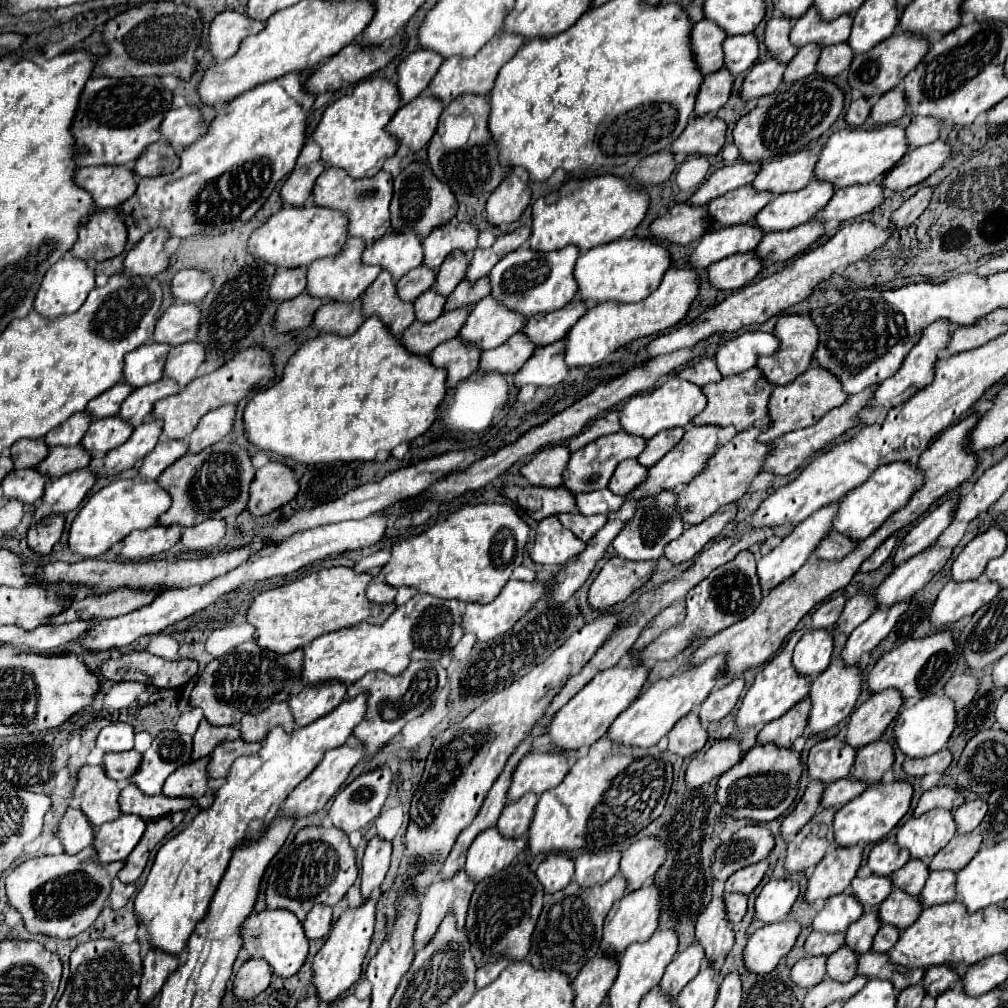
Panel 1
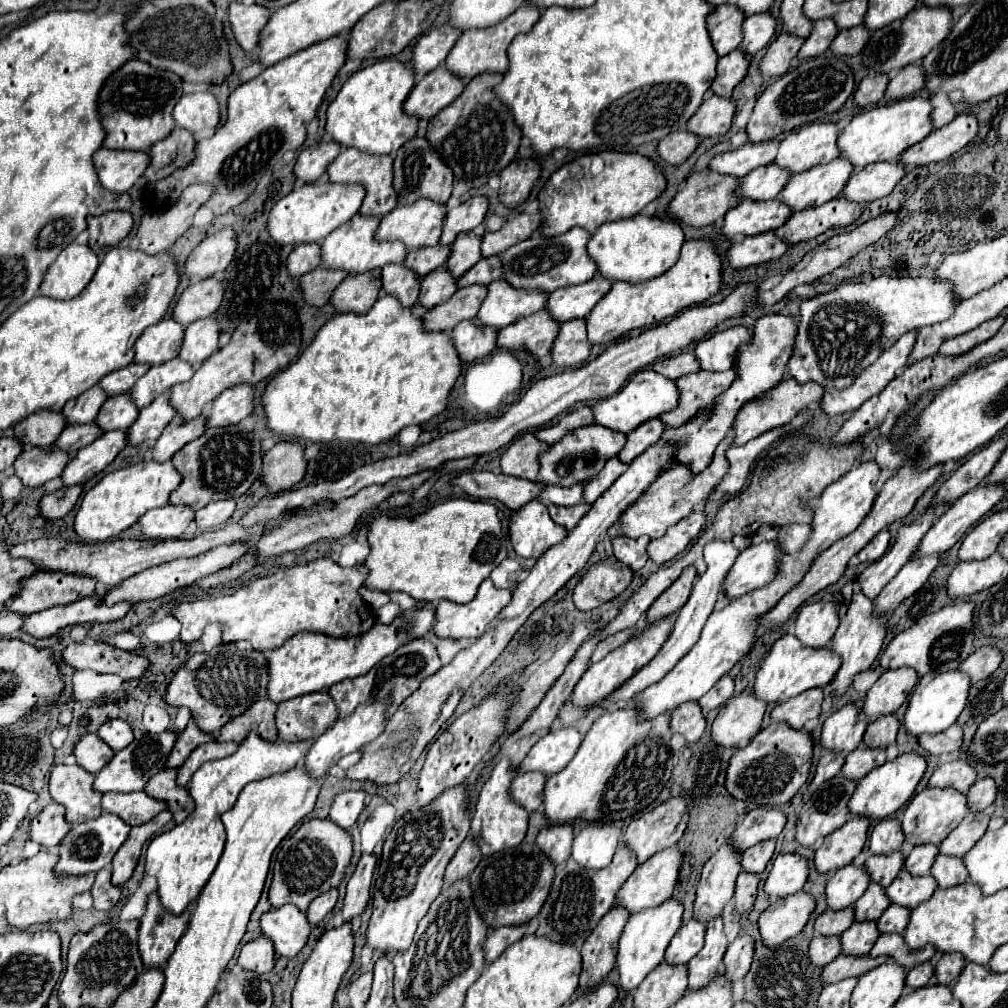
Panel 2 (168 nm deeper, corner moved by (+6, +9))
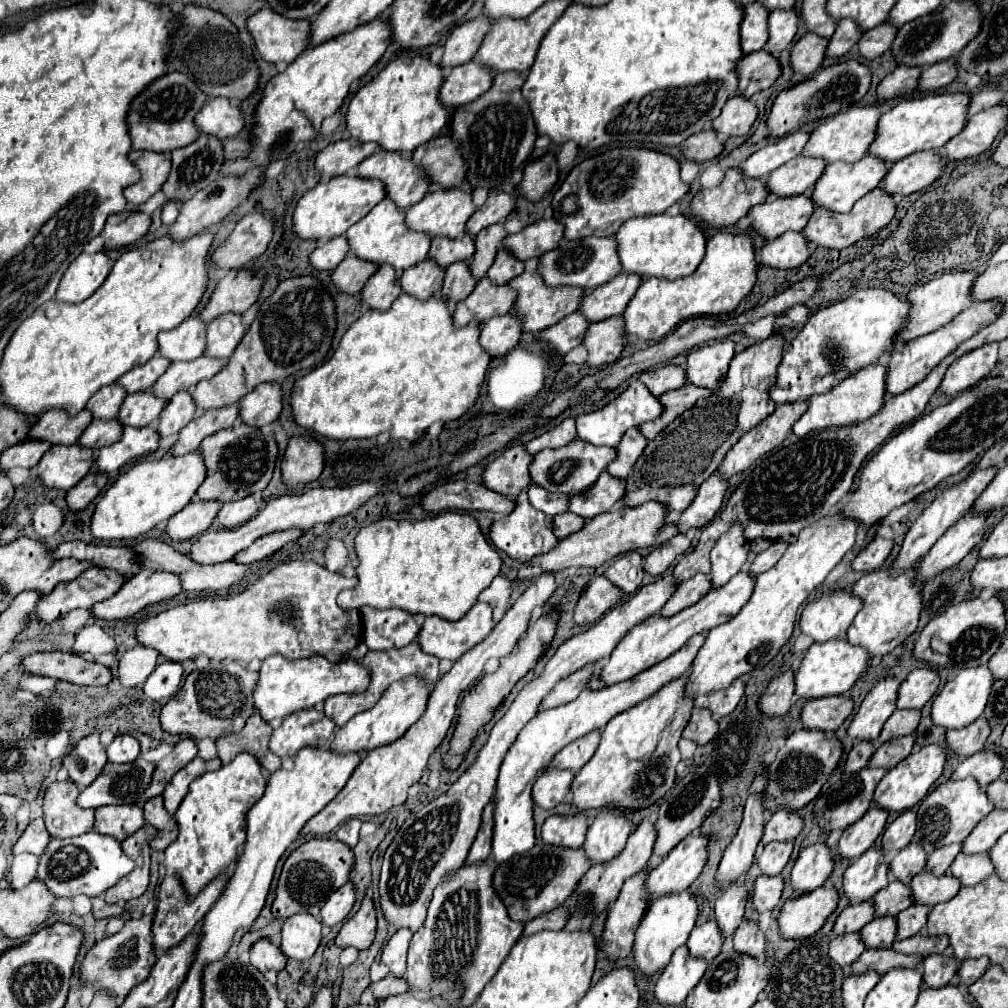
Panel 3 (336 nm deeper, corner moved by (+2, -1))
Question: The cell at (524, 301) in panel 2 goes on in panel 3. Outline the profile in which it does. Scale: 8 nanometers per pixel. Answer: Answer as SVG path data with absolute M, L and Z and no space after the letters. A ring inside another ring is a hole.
M524 271L516 279L512 279L510 285L518 291L518 299L512 307L512 311L520 315L524 331L534 333L534 335L538 335L540 331L544 331L550 325L556 325L566 315L578 311L580 299L584 299L584 295L588 293L582 287L546 287L544 279L540 279L540 275L536 275L536 271Z

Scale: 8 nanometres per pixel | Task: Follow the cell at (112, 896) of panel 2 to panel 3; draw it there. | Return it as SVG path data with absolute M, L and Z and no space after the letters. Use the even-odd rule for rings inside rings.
M94 897L92 899L92 913L96 919L108 919L108 917L118 917L122 915L122 907L120 905L108 905L102 897Z

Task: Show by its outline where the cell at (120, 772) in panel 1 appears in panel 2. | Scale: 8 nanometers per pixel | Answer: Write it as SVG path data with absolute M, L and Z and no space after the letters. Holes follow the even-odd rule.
M96 733L82 735L74 747L78 765L88 769L90 773L98 773L114 757L114 753L116 751L108 749L108 745L104 745L104 741L100 741L100 737Z

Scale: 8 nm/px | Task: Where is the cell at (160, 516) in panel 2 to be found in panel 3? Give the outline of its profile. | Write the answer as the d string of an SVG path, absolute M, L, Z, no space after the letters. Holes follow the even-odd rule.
M192 499L180 513L176 513L168 521L166 533L172 537L172 541L194 539L194 537L202 535L214 523L220 507L222 507L220 501Z

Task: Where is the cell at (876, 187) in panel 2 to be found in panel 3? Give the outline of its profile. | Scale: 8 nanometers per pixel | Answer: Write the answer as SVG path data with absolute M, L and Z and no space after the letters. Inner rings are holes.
M920 151L896 161L882 181L882 189L890 195L910 195L930 187L942 177L948 159L940 151Z

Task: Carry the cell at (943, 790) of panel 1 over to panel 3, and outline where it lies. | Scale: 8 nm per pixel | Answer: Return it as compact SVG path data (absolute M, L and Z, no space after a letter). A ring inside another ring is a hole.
M980 751L968 759L962 761L962 765L954 771L952 779L964 779L968 775L976 777L980 787L988 787L988 783L992 783L994 779L1000 777L1004 767L1004 759L994 753L994 751Z

